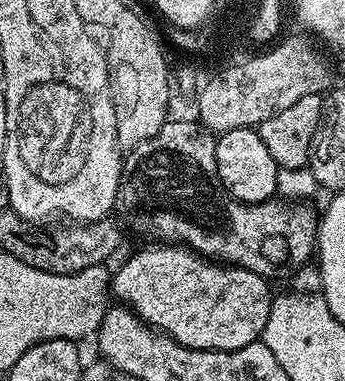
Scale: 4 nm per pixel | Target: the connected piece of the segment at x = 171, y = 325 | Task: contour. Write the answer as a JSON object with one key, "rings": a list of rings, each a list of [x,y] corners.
{"rings":[[[155,243],[151,249],[135,253],[113,273],[113,293],[126,303],[131,312],[146,321],[153,329],[166,333],[177,343],[194,349],[233,351],[260,340],[269,319],[273,292],[268,278],[257,275],[241,265],[224,265],[199,256],[193,249],[174,243]]]}

